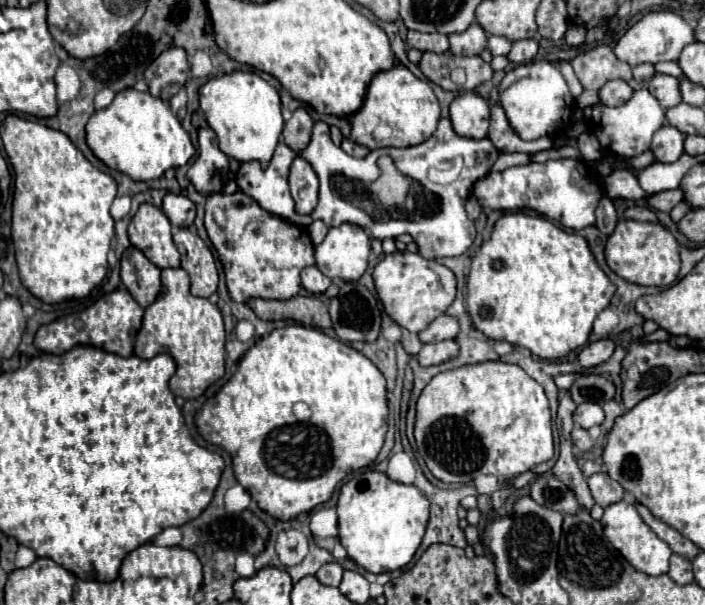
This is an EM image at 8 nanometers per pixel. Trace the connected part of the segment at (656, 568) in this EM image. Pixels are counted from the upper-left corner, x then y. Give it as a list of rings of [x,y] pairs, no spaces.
[[[618,501],[610,507],[606,507],[604,517],[602,517],[602,527],[604,527],[604,535],[612,543],[612,547],[616,547],[622,553],[622,557],[636,571],[642,571],[646,575],[664,575],[664,573],[668,573],[668,559],[672,555],[670,547],[662,539],[658,539],[656,533],[642,521],[642,517],[638,515],[638,511],[632,503]]]

